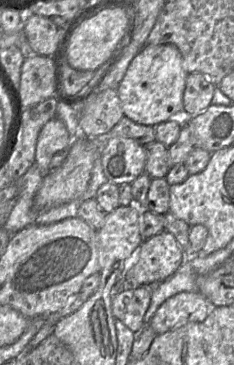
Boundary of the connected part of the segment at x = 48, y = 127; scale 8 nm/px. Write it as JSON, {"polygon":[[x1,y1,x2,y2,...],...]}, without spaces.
{"polygon":[[57,117,49,120,40,130,37,143,35,162,42,174,46,176,49,171,49,164,56,153,59,153,71,146,71,138,65,124]]}

